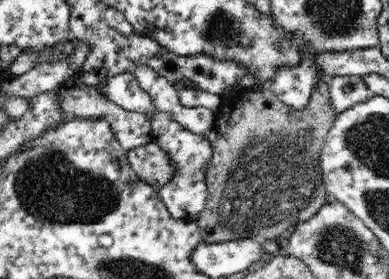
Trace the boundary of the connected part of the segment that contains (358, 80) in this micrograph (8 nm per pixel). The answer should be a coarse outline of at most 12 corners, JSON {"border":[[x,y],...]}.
{"border":[[361,76],[327,84],[337,113],[373,96]]}

